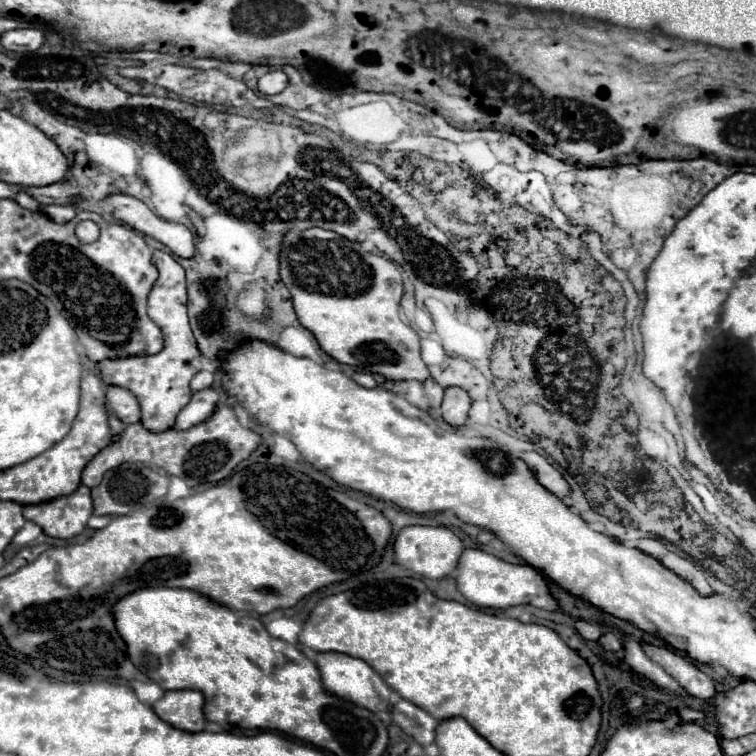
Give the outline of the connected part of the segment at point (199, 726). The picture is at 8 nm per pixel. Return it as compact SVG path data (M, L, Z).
M165 691L153 705L155 713L175 729L195 733L205 729L201 691Z

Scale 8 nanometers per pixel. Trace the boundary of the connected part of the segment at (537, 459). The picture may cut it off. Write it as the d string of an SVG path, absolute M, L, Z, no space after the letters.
M529 451L529 453L523 453L523 461L529 465L529 469L539 479L539 483L545 489L549 489L553 495L567 497L571 493L571 487L569 487L567 479L543 455L539 455L535 451Z

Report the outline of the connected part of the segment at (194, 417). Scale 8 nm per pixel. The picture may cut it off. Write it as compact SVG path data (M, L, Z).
M205 389L205 391L195 393L187 403L187 407L183 407L183 411L179 411L173 429L185 431L185 429L205 421L207 417L211 417L217 401L219 401L219 393L215 389Z

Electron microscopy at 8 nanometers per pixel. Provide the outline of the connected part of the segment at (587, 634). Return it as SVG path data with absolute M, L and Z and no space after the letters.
M577 621L577 631L581 633L583 639L591 639L591 641L599 641L601 635L605 633L605 629L601 625L591 625L591 623L585 623L585 621Z

